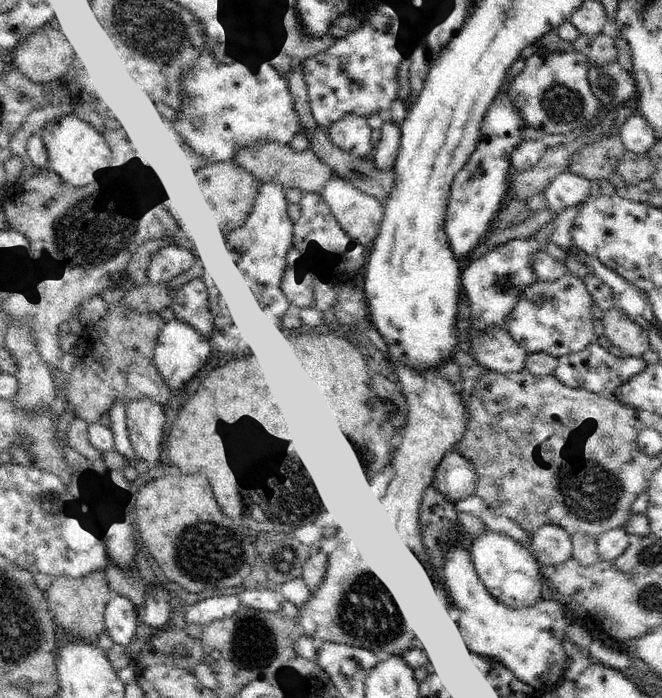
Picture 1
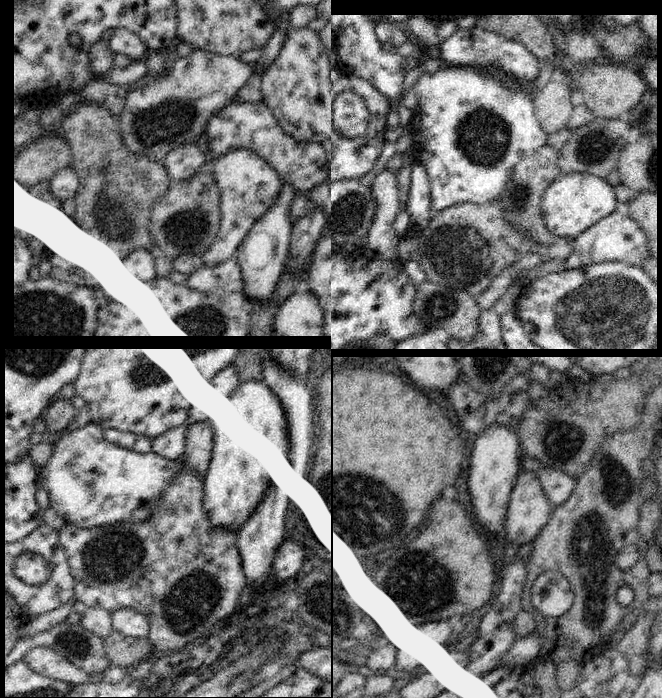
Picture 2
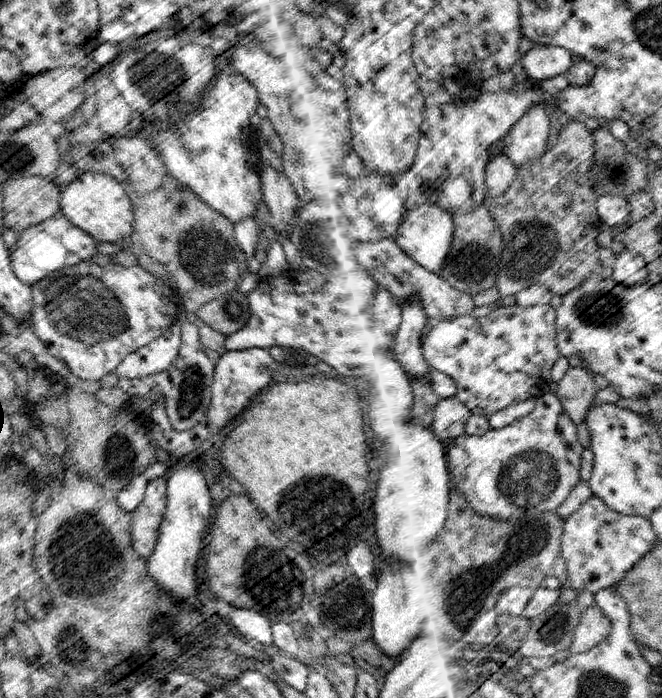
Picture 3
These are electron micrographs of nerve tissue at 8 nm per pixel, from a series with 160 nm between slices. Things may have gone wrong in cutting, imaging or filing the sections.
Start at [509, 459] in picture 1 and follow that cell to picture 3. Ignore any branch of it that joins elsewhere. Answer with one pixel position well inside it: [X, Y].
[463, 575]

